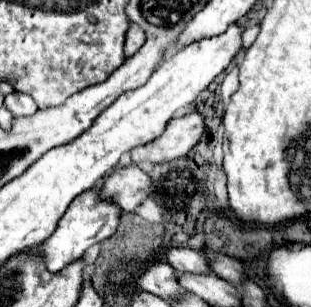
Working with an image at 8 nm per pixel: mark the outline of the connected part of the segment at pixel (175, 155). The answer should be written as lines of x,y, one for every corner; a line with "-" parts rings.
197,111
183,115
179,119
171,119
167,123
165,133
153,139
151,143
133,149
131,159
144,172
150,173
158,163
185,157
199,143
203,131
205,131
205,117

